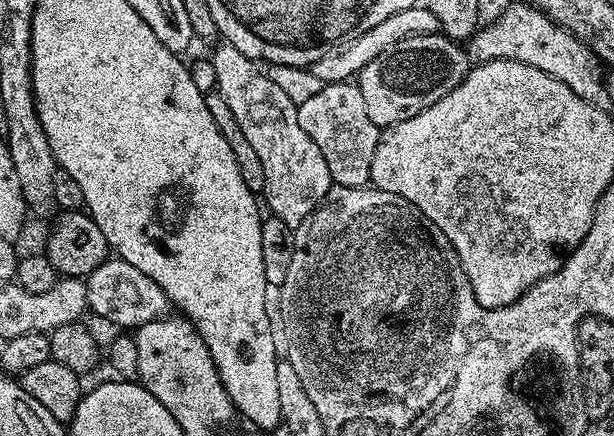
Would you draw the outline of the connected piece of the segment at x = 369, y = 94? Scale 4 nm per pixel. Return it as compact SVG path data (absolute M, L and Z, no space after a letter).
M443 33L414 36L398 43L394 48L382 52L382 56L374 56L366 68L358 76L358 85L362 92L362 100L366 100L366 112L370 112L370 120L381 128L393 126L402 120L410 120L410 116L418 116L418 112L426 112L430 104L438 104L442 96L454 92L458 84L467 76L470 59L467 49L459 41L445 38Z

